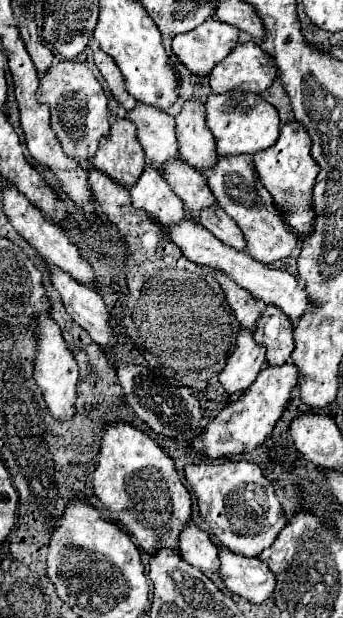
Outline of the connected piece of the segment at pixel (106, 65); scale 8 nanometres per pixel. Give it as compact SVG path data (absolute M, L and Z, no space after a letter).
M97 49L97 51L93 53L93 59L95 59L95 65L97 65L97 69L101 71L103 79L107 81L107 85L109 85L113 97L125 107L125 111L131 111L131 109L137 105L137 101L125 91L125 79L123 79L123 75L121 75L119 67L115 65L113 57L109 57L109 55L105 55L101 49Z

